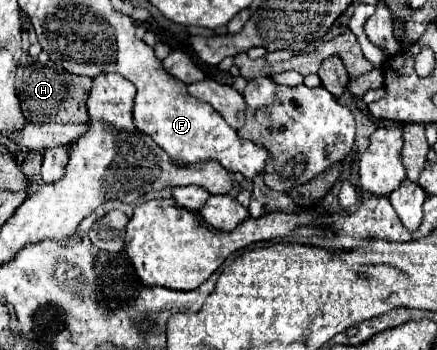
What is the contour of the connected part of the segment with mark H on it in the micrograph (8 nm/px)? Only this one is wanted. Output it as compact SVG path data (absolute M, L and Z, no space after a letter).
M33 63L23 71L23 79L19 85L19 99L23 105L23 113L27 115L27 119L39 121L39 123L47 123L47 121L87 123L89 115L87 115L85 101L87 101L89 89L91 89L89 81L93 81L93 79L71 75L67 71L55 71L49 65Z

